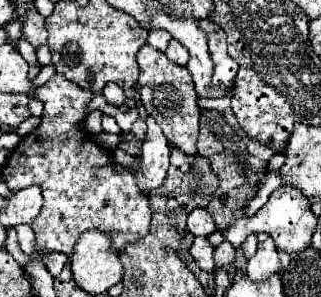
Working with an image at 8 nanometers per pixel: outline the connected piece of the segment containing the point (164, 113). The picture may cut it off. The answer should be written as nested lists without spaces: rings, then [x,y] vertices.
[[[148,44],[142,46],[138,52],[138,66],[140,66],[140,78],[138,78],[140,100],[146,112],[154,116],[154,120],[158,122],[170,144],[184,150],[186,154],[196,154],[200,106],[198,106],[198,94],[194,90],[192,76],[184,66],[170,62],[164,52],[154,50]]]

